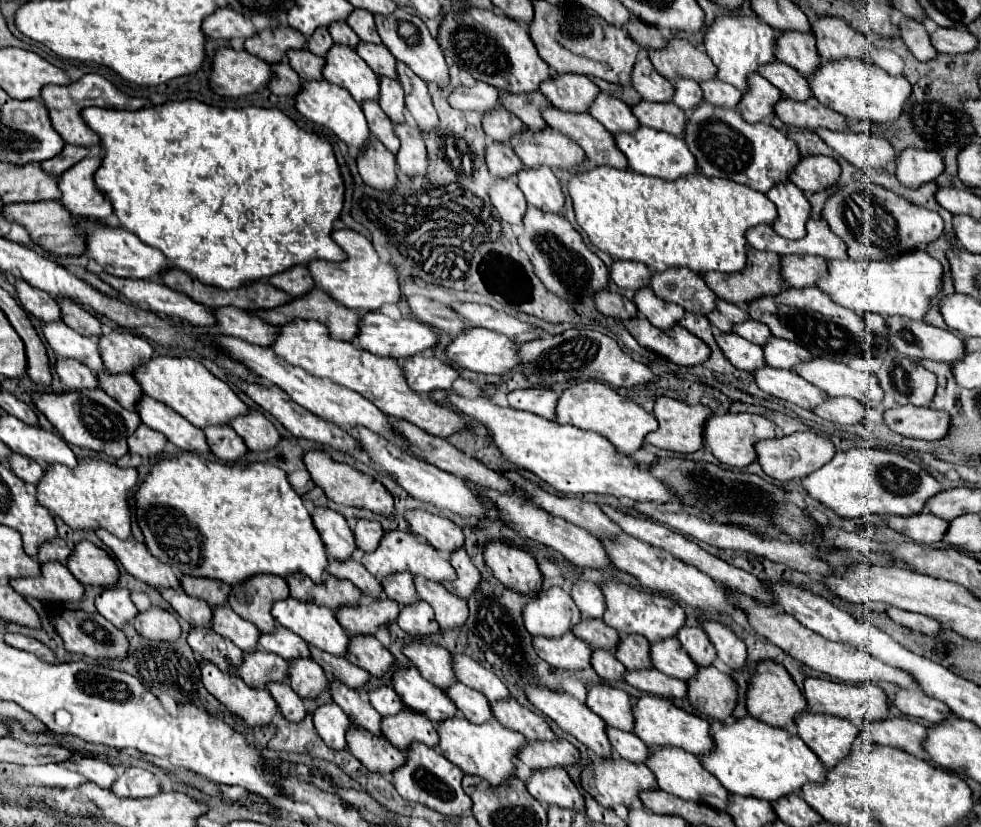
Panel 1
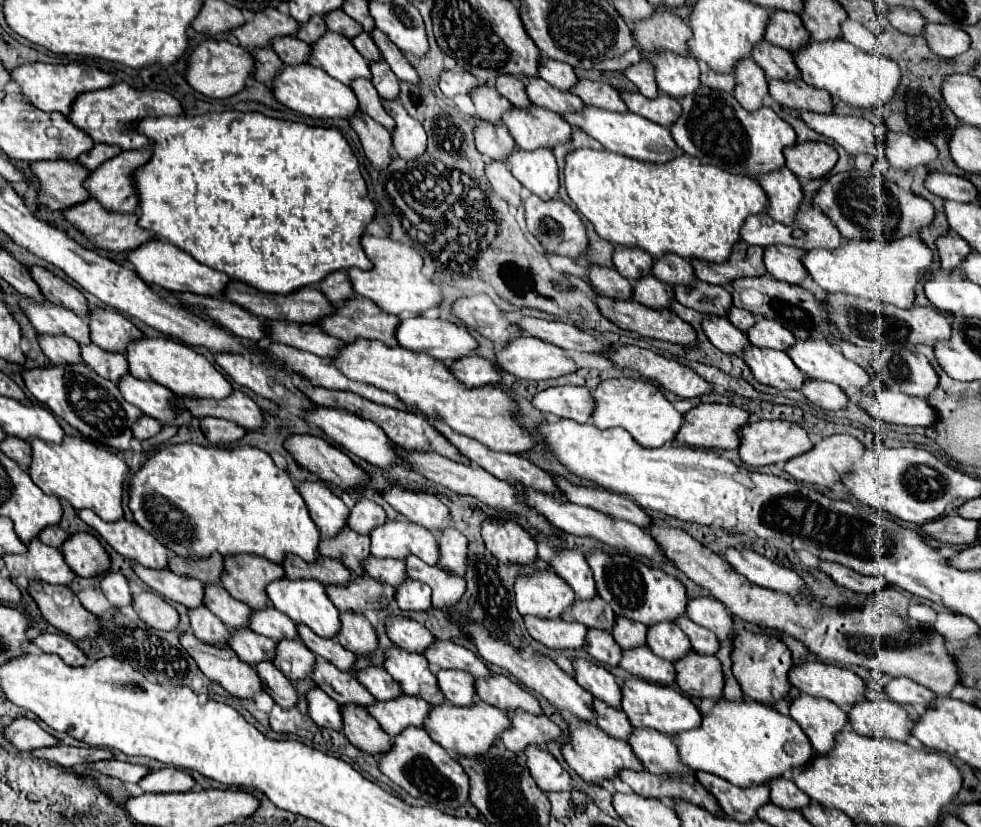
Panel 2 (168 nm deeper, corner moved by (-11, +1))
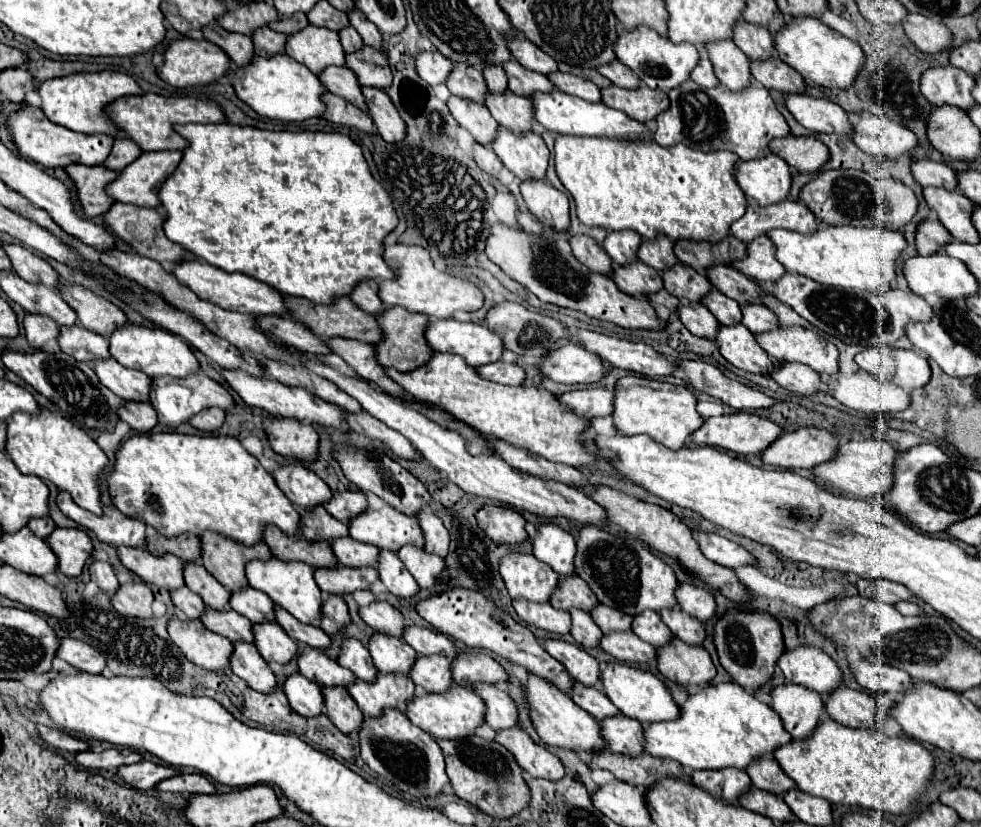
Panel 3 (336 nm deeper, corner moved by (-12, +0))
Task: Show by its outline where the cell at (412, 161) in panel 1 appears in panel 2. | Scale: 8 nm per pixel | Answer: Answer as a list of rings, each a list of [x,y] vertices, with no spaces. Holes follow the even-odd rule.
[[[383,100],[383,106],[389,112],[389,116],[393,116],[393,120],[397,122],[397,128],[393,130],[393,148],[399,154],[399,158],[403,160],[421,158],[427,146],[425,128],[421,128],[421,124],[415,118],[411,118],[397,100],[395,102]]]

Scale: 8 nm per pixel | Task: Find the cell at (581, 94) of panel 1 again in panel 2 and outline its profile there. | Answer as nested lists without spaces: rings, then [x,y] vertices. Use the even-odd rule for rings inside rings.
[[[545,56],[541,58],[539,76],[561,92],[571,92],[571,88],[577,86],[577,82],[579,82],[579,76],[575,74],[573,66],[565,64],[565,62],[555,62]]]

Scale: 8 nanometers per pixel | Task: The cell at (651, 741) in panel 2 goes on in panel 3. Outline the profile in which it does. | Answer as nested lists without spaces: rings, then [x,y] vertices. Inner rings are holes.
[[[614,715],[600,721],[602,737],[606,737],[606,747],[614,753],[624,755],[638,755],[644,753],[642,741],[644,741],[644,729],[640,721],[632,721],[626,715]]]

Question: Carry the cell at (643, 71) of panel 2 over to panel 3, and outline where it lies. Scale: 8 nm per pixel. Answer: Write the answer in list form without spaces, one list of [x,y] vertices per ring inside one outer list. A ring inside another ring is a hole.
[[[614,61],[614,63],[610,63],[610,65],[600,65],[600,67],[598,67],[598,73],[604,75],[606,79],[610,79],[612,85],[618,85],[618,87],[636,89],[636,87],[642,85],[640,79],[638,79],[630,69],[626,69],[626,65],[622,65],[622,63],[618,63],[618,61]]]

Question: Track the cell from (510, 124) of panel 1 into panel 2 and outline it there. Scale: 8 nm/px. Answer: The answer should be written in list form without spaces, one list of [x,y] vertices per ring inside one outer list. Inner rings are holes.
[[[483,86],[479,90],[475,90],[471,94],[473,102],[475,102],[475,108],[477,108],[477,114],[491,122],[491,124],[499,124],[503,120],[503,114],[513,110],[513,104],[505,98],[501,98],[501,94],[495,90],[495,86]]]

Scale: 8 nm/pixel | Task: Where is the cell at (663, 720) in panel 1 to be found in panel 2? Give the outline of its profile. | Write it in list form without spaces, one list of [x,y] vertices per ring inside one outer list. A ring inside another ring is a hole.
[[[629,678],[621,682],[621,690],[623,690],[623,712],[627,714],[629,722],[635,728],[653,728],[661,734],[677,736],[677,732],[697,728],[697,724],[701,724],[703,720],[697,706],[689,698],[685,698],[683,694],[679,694],[677,690],[669,686],[659,686],[647,680]]]

